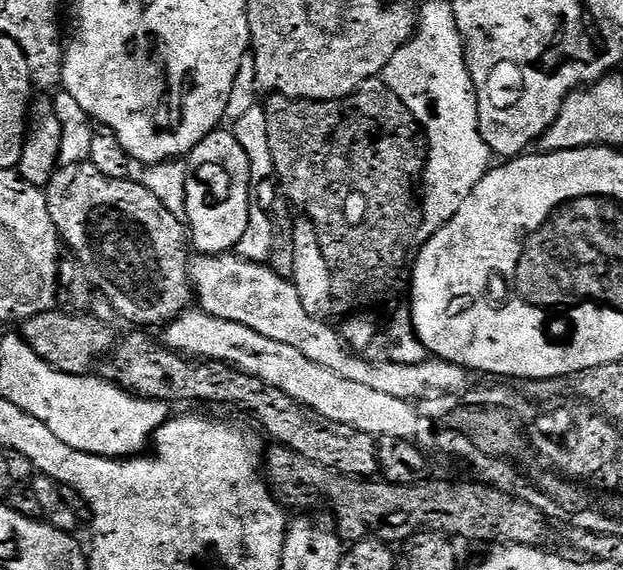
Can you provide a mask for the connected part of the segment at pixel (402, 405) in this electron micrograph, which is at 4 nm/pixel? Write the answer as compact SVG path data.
M189 308L172 319L164 329L164 345L175 353L193 360L227 363L247 375L255 376L257 380L265 380L265 384L273 384L273 388L281 388L285 396L293 396L293 400L313 408L313 412L337 424L349 424L349 428L357 428L379 438L393 436L419 440L426 430L428 433L428 423L412 403L397 396L385 396L385 392L373 392L373 388L353 384L353 380L341 380L341 376L329 372L329 368L321 368L321 364L313 364L313 360L301 356L297 348L269 340L269 336L261 336L247 326Z

